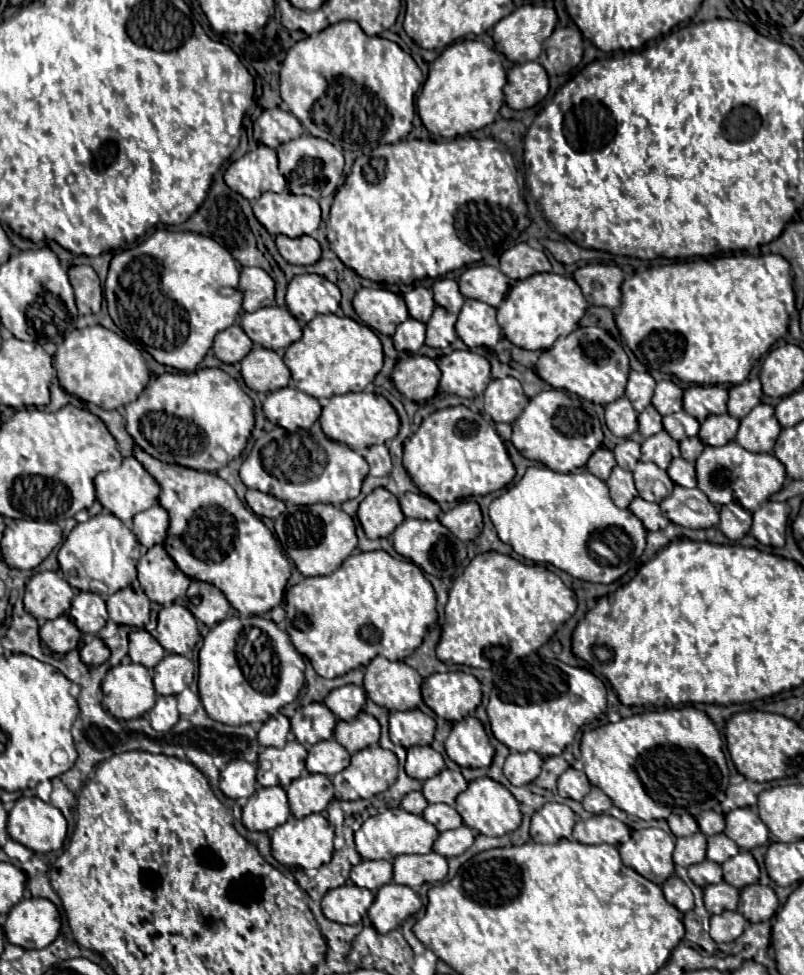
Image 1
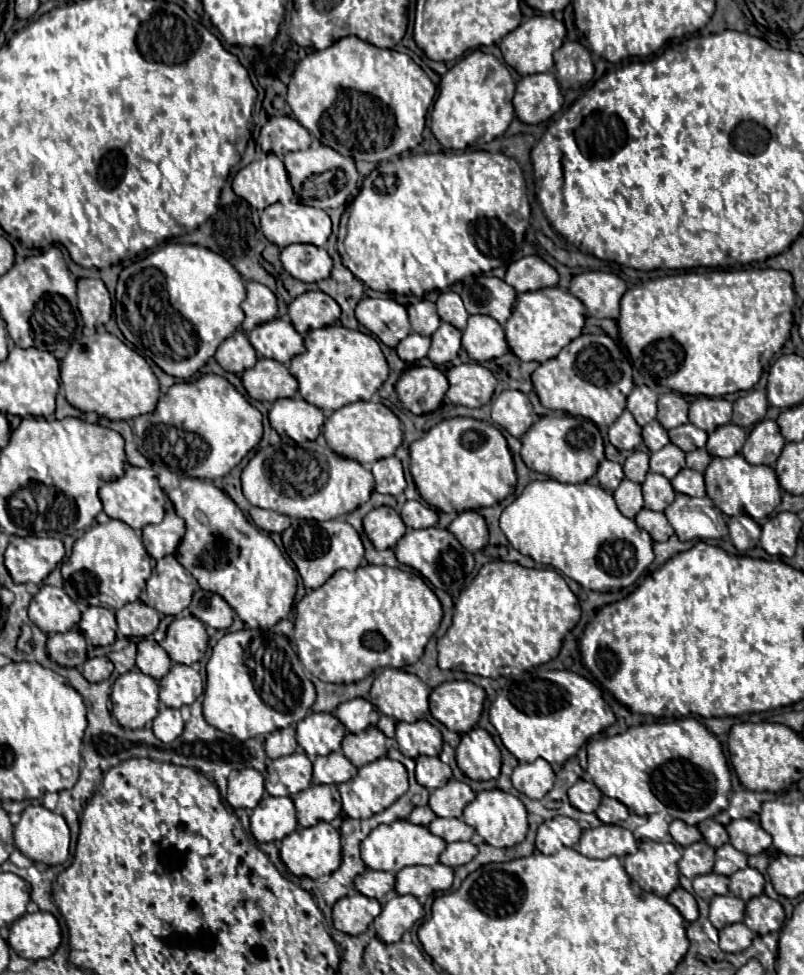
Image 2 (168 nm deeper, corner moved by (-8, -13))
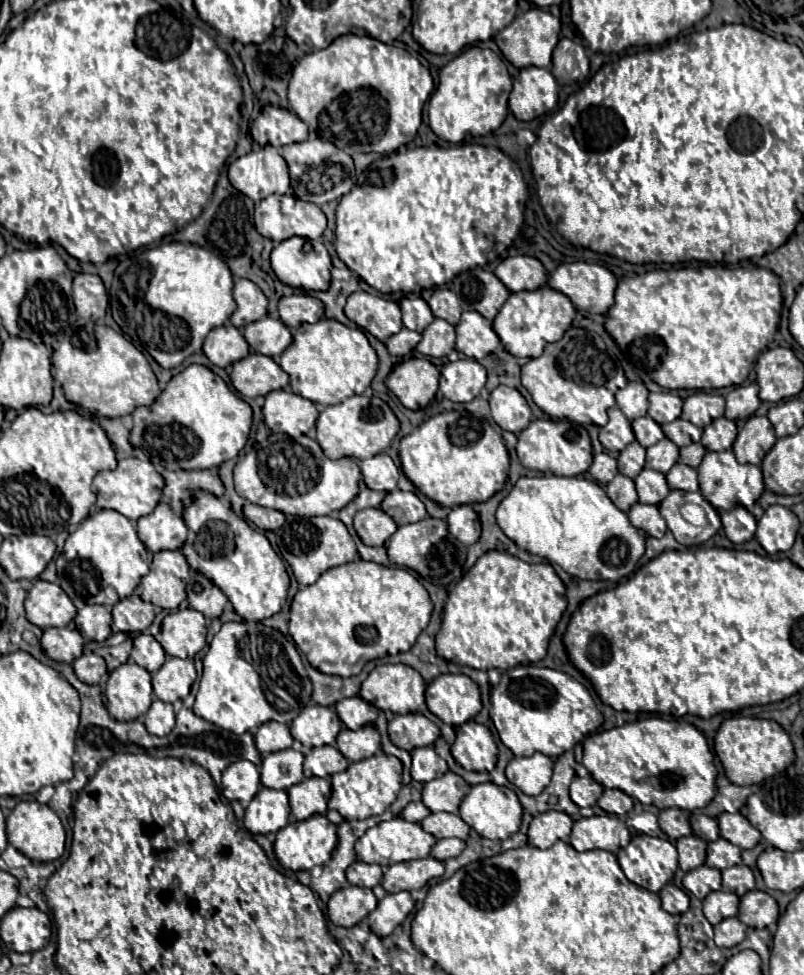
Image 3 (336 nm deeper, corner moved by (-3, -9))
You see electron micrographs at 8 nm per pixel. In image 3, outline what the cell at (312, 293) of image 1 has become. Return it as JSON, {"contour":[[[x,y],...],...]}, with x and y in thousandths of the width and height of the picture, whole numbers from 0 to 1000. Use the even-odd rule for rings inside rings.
{"contour":[[[364,301],[347,309],[350,329],[359,337],[369,337],[374,331],[394,331],[404,323],[404,313],[384,301]]]}

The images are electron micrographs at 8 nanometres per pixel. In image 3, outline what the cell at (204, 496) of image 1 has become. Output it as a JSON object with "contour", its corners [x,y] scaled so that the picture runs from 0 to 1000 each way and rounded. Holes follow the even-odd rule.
{"contour":[[[255,504],[240,508],[238,518],[228,522],[228,534],[235,543],[235,551],[225,561],[233,577],[240,586],[262,594],[305,637],[327,637],[350,627],[357,616],[359,590],[322,543],[297,532],[272,510]]]}

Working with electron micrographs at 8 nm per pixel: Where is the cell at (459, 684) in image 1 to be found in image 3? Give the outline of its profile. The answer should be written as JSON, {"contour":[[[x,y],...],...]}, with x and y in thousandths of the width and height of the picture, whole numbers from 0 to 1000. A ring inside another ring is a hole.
{"contour":[[[553,690],[541,694],[529,709],[531,725],[561,746],[571,746],[598,729],[598,713],[581,692]]]}

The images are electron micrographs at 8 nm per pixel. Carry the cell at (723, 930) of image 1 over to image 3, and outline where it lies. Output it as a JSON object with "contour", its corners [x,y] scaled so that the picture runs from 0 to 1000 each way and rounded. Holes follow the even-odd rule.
{"contour":[[[907,941],[889,951],[889,969],[897,973],[914,971],[927,963],[927,955],[929,955],[927,947],[922,947],[917,941]]]}

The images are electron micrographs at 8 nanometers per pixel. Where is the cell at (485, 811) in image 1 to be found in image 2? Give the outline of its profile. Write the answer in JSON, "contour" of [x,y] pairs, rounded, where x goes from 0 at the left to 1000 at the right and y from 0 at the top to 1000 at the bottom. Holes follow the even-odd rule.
{"contour":[[[609,809],[609,811],[597,811],[592,819],[577,830],[577,842],[592,850],[592,854],[614,869],[639,869],[642,865],[652,863],[654,852],[657,852],[657,842],[654,842],[654,828],[652,824],[622,809]]]}

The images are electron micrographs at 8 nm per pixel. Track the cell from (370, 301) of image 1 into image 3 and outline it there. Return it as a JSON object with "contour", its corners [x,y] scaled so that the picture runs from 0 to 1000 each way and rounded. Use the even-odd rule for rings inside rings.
{"contour":[[[444,298],[434,303],[429,323],[476,352],[501,337],[496,312],[456,298]]]}

